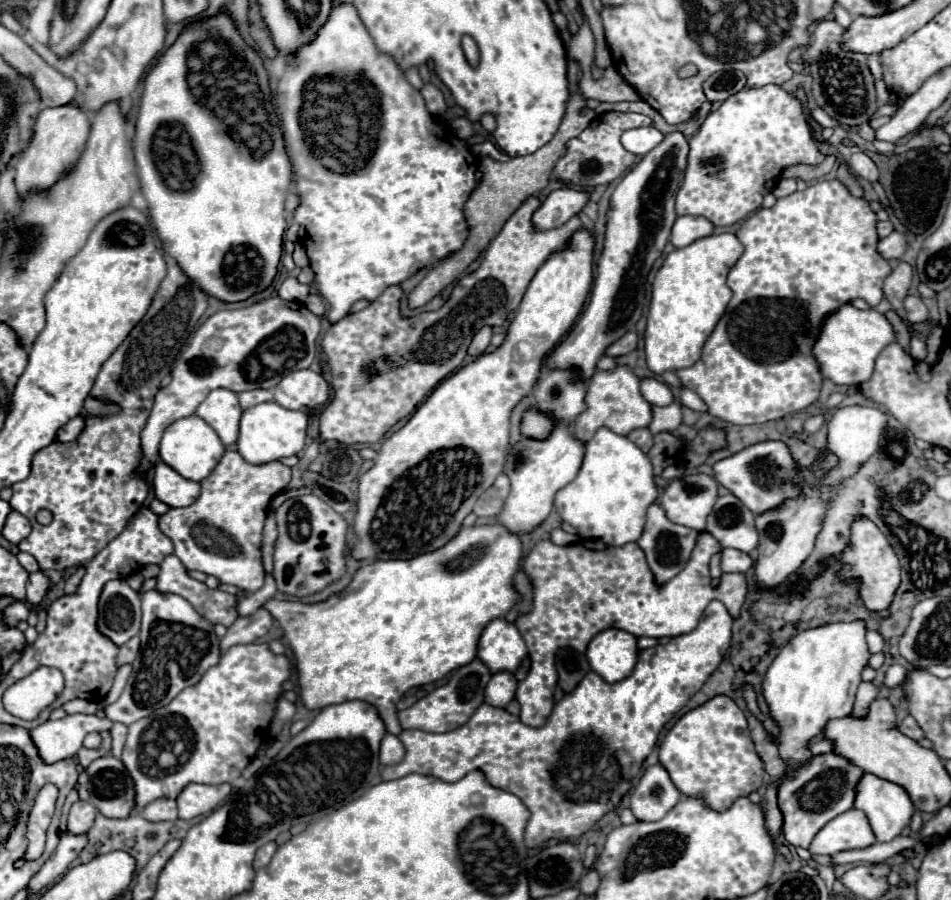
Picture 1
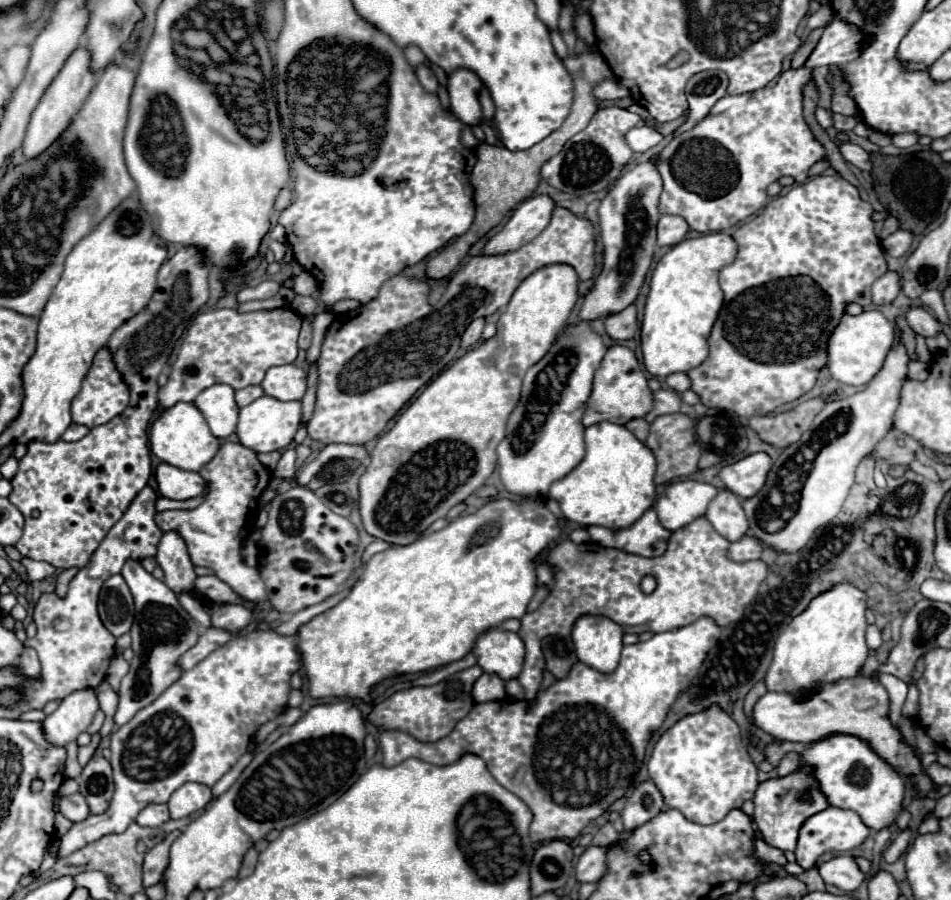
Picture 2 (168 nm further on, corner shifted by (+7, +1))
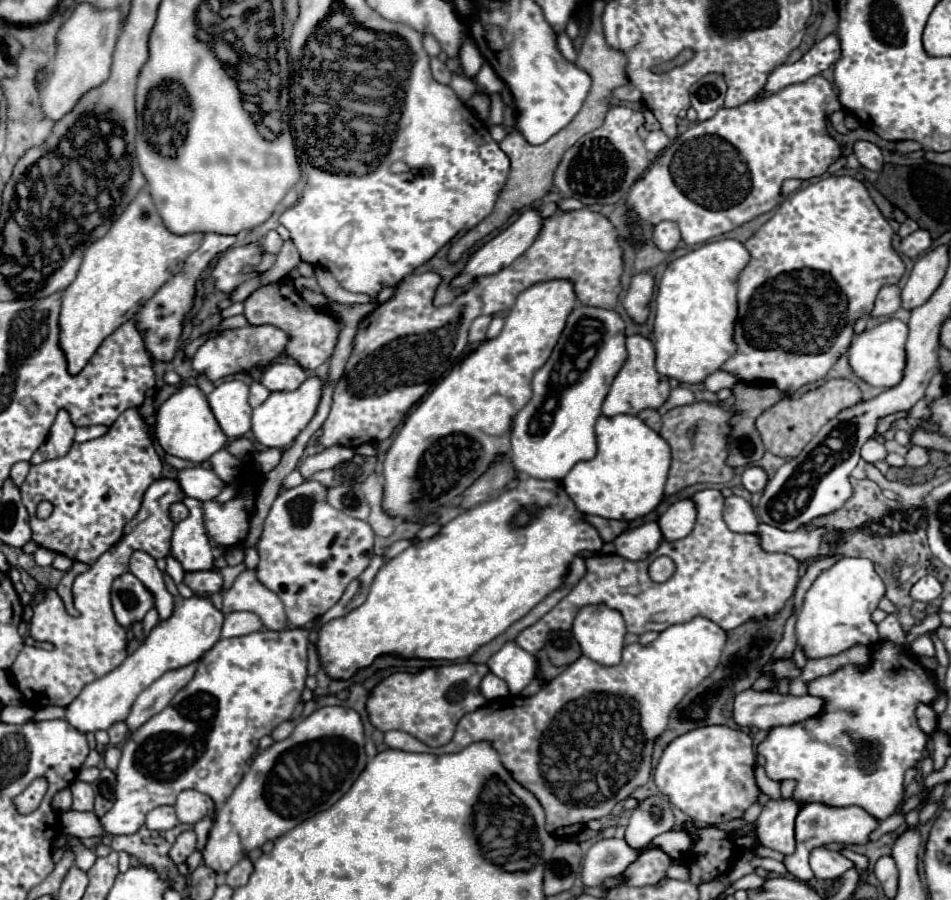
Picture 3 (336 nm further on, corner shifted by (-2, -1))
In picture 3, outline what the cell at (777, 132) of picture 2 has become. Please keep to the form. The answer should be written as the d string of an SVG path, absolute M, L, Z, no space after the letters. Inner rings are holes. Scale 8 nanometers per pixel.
M814 75L804 83L788 85L762 101L748 101L734 109L722 107L712 119L692 123L668 149L662 151L650 171L632 185L626 205L646 227L664 219L676 221L686 245L706 243L708 239L772 211L778 205L778 193L786 179L806 181L826 173L826 169L840 157L840 145L828 133L826 119L840 109L842 105L832 83L822 75Z

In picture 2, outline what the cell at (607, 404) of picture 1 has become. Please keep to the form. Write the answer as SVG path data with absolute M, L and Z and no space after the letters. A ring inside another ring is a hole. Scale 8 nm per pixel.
M613 345L599 369L595 371L595 379L593 379L593 391L587 403L587 411L583 415L583 427L591 427L599 421L609 421L609 423L617 423L617 425L625 425L631 419L637 417L645 417L653 407L653 393L647 387L647 377L643 375L635 353L623 345Z

